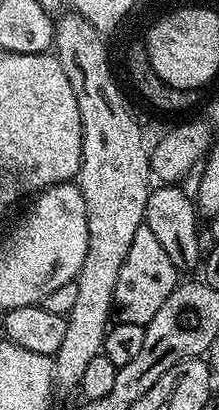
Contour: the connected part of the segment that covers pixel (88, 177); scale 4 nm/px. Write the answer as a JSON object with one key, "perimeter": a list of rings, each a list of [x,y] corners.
{"perimeter":[[[61,16],[55,22],[55,56],[61,61],[63,72],[67,72],[67,80],[71,80],[71,88],[75,92],[75,100],[79,104],[79,120],[81,121],[81,139],[83,148],[81,149],[81,170],[76,176],[76,181],[81,187],[81,195],[87,208],[87,232],[89,233],[89,243],[87,244],[87,256],[83,256],[81,271],[77,273],[76,284],[79,293],[75,299],[75,308],[67,315],[65,323],[67,324],[67,336],[63,336],[63,344],[59,344],[59,352],[52,355],[53,360],[53,385],[58,391],[73,390],[80,387],[83,380],[83,372],[87,368],[90,360],[95,360],[97,354],[102,353],[105,344],[105,331],[111,322],[111,311],[113,309],[113,293],[115,292],[115,280],[119,280],[119,268],[123,268],[123,260],[127,260],[127,251],[131,248],[131,240],[135,238],[135,232],[139,232],[145,220],[145,209],[147,208],[147,196],[151,189],[151,171],[150,171],[150,147],[142,145],[143,126],[137,123],[137,118],[133,115],[133,110],[129,107],[129,102],[125,99],[123,91],[117,87],[117,82],[113,79],[113,70],[109,67],[109,50],[105,47],[102,31],[80,16]]]}

